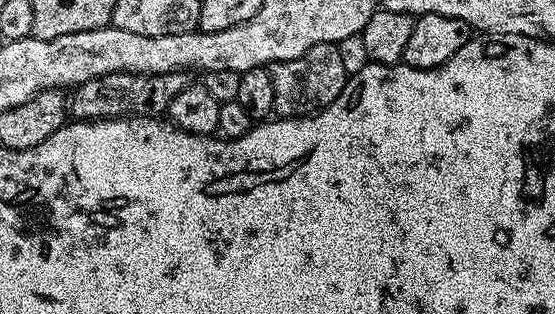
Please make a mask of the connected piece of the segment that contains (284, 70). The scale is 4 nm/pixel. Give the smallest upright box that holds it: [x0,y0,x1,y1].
[268,43,347,119]

